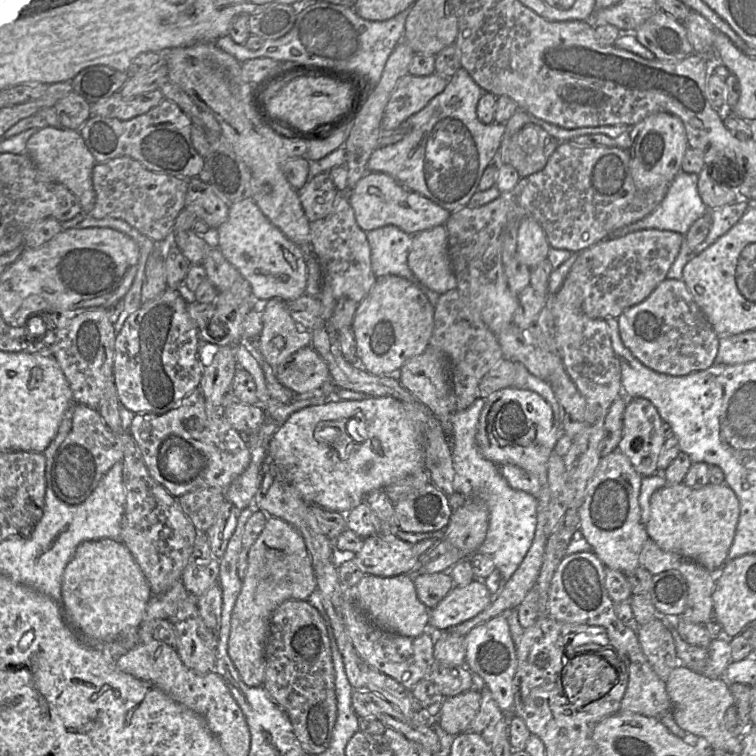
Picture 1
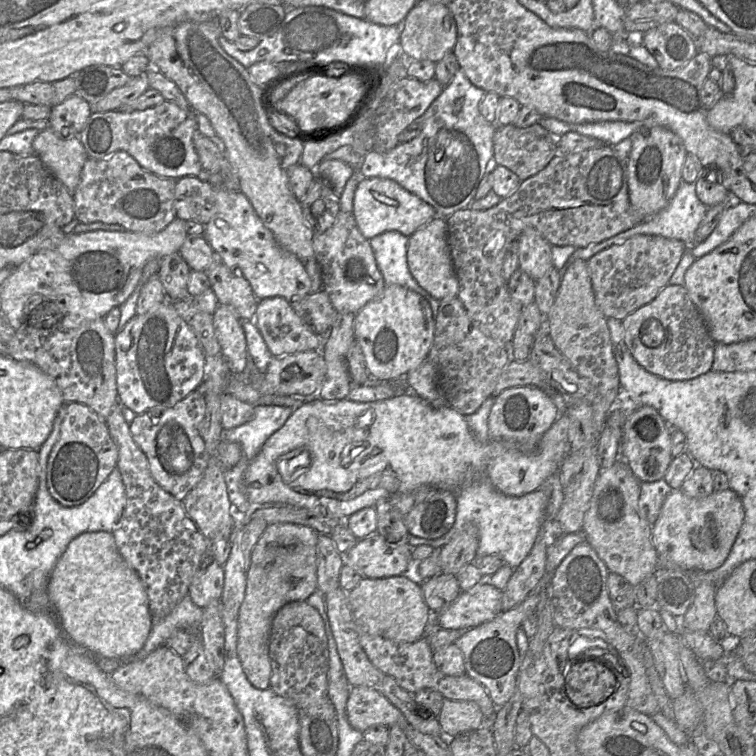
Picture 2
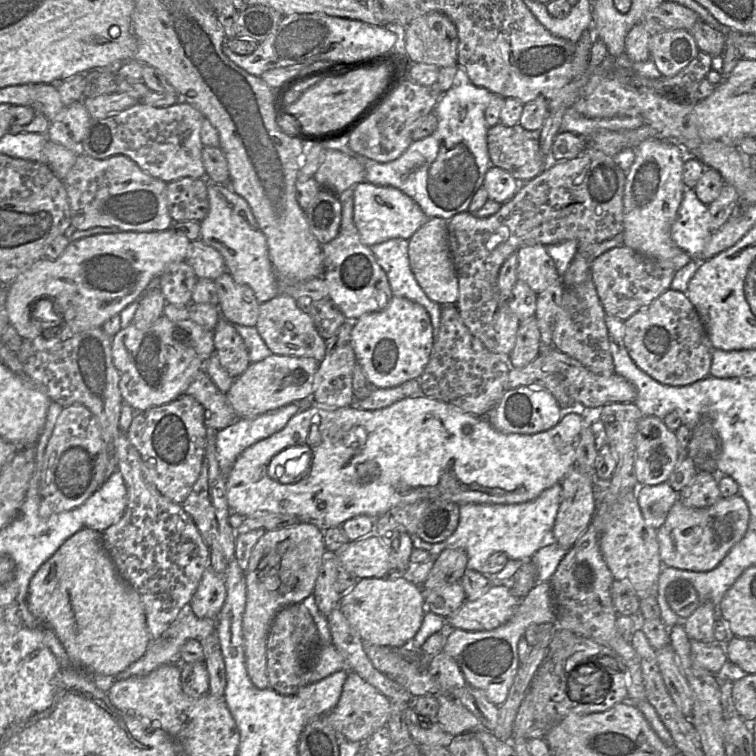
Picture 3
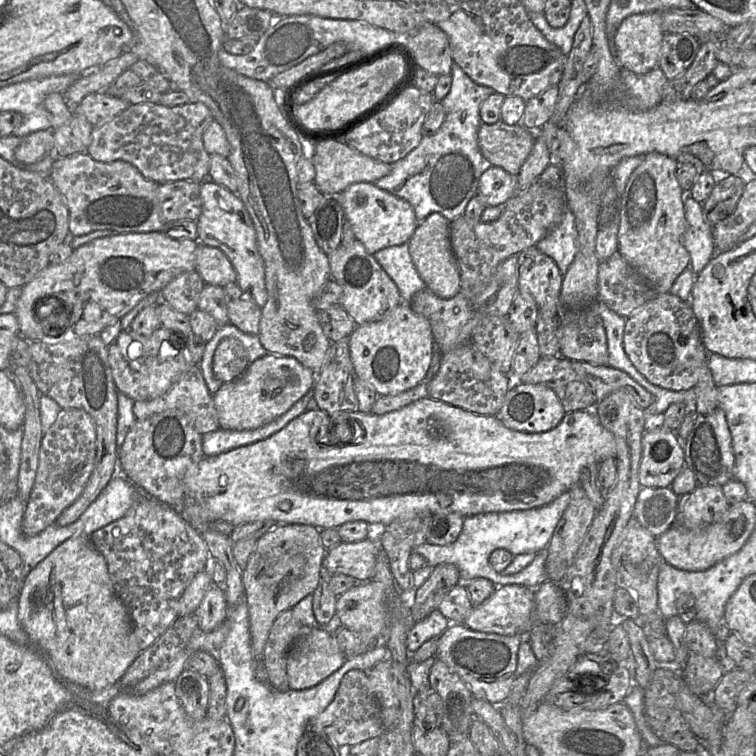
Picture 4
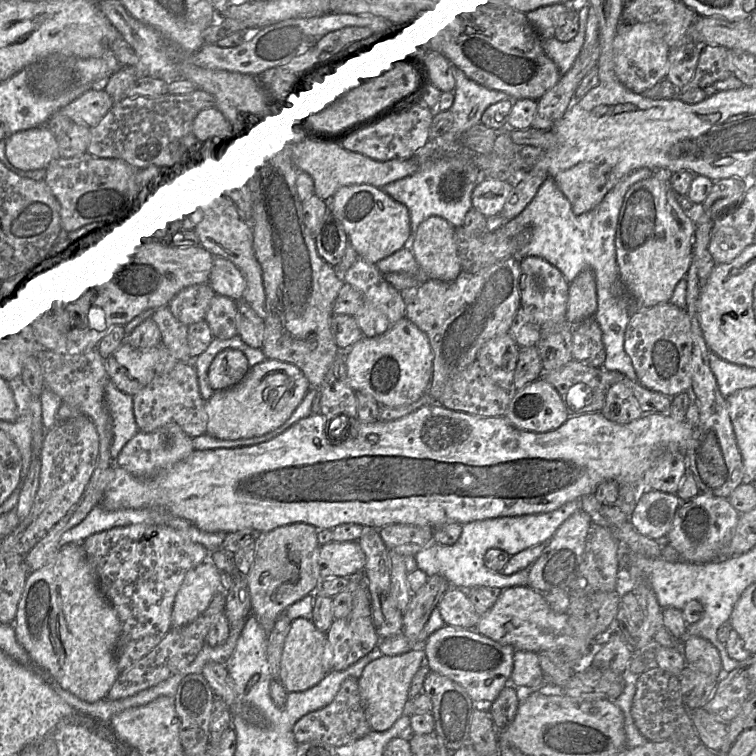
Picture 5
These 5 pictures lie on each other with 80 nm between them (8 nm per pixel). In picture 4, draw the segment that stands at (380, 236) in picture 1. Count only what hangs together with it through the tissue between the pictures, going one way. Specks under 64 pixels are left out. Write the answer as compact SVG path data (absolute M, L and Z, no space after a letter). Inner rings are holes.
M408 243L383 248L373 257L396 284L402 302L409 303L419 290L426 287L413 263Z

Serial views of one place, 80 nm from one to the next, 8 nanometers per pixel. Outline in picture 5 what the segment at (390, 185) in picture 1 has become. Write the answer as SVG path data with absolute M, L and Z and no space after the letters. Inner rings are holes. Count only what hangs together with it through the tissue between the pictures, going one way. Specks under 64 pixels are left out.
M373 185L342 186L330 199L329 208L341 222L358 256L373 264L403 248L411 233L408 208Z

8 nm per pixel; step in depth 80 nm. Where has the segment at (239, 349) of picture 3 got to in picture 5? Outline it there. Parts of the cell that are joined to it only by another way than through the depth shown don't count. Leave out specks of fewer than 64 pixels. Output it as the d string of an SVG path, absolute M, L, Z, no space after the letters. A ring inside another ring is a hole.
M233 348L220 351L208 369L209 386L216 392L241 382L250 370L245 354Z

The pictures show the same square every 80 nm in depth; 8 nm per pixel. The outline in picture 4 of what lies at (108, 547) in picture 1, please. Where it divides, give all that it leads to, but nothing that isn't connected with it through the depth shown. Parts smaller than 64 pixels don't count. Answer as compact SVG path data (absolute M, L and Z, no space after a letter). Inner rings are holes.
M84 534L74 535L53 550L42 562L33 568L25 578L20 592L18 607L18 619L21 626L29 636L31 644L38 648L53 664L56 673L63 679L83 686L90 691L102 691L118 683L131 664L141 653L137 638L133 632L133 625L129 612L121 600L117 597L112 581L108 573L105 558L91 544L89 536Z

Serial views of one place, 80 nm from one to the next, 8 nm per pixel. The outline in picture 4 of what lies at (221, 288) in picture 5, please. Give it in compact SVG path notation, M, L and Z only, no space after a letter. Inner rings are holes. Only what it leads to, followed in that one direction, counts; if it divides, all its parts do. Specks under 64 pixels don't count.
M199 243L195 259L195 270L206 284L224 287L236 283L237 273L221 250Z

